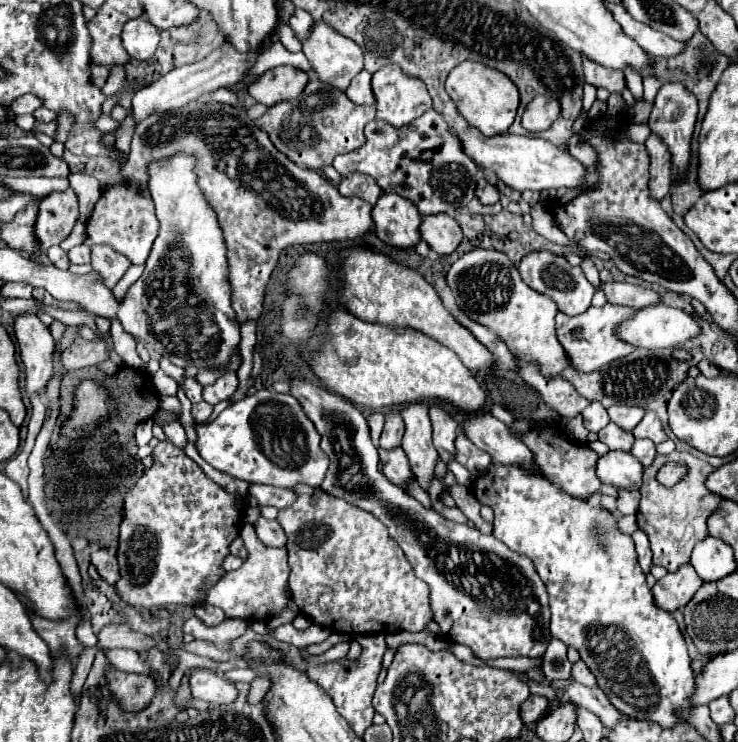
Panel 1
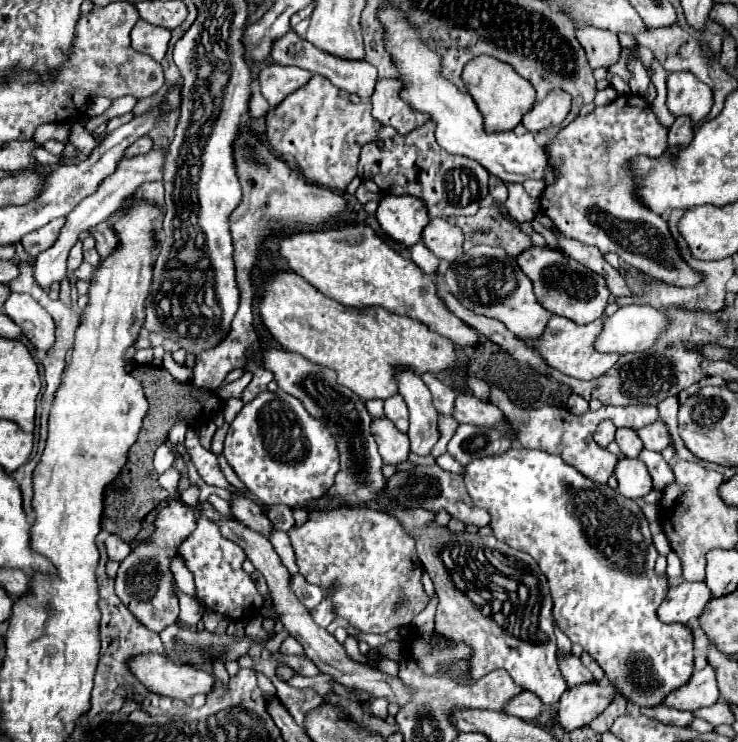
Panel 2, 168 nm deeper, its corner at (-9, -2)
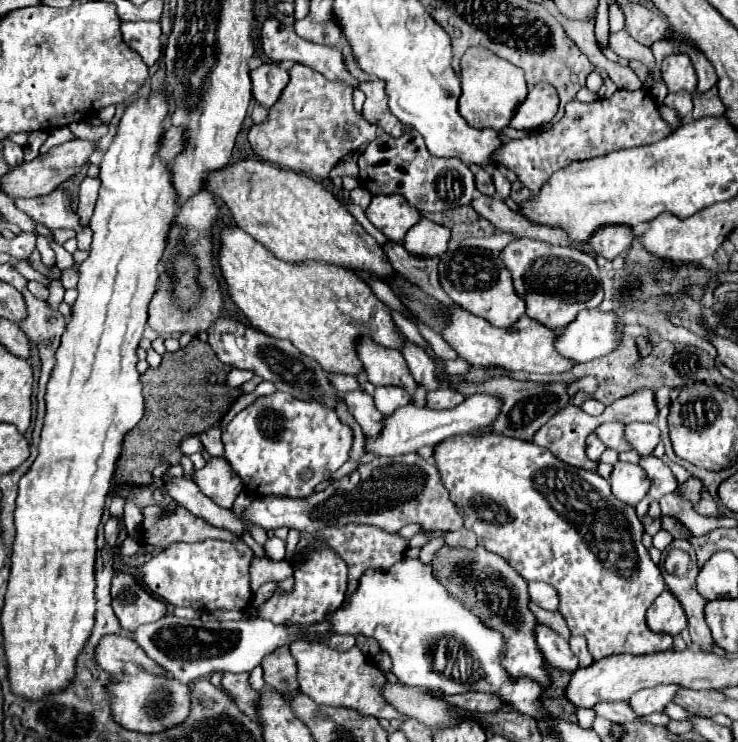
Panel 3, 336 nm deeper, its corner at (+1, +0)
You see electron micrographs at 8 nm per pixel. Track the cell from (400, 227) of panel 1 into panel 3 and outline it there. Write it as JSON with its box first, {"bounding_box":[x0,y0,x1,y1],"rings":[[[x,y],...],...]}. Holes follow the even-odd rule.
{"bounding_box":[366,195,420,243],"rings":[[[374,195],[366,209],[366,217],[376,229],[396,243],[402,243],[408,229],[420,221],[420,213],[400,195]]]}

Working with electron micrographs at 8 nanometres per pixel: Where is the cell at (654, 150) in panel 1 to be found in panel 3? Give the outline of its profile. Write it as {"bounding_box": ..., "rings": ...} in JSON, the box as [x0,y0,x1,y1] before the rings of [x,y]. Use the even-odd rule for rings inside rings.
{"bounding_box":[664,93,692,119],"rings":[[[668,93],[664,99],[664,105],[674,109],[680,119],[686,117],[686,113],[692,113],[692,95],[690,93]]]}

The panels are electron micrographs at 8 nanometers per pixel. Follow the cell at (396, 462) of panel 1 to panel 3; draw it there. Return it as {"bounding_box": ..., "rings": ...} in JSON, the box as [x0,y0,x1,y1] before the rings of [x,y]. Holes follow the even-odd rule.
{"bounding_box":[344,391,384,439],"rings":[[[350,391],[344,395],[348,411],[354,415],[358,425],[362,427],[364,435],[368,439],[376,439],[382,433],[384,417],[380,417],[380,411],[374,407],[372,397],[366,391]]]}

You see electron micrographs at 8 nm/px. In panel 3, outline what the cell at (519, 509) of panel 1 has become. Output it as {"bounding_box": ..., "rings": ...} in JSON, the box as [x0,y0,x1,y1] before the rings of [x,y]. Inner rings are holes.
{"bounding_box":[434,433,674,661],"rings":[[[490,433],[480,437],[458,435],[442,441],[434,449],[434,463],[464,517],[464,527],[474,531],[486,549],[502,555],[526,581],[544,581],[558,591],[560,615],[572,635],[586,637],[594,661],[614,653],[640,655],[674,649],[670,633],[652,631],[644,619],[646,607],[666,589],[664,577],[642,545],[644,529],[634,507],[616,499],[606,479],[594,471],[584,471],[560,461],[548,453],[548,449],[540,449],[532,441]]]}

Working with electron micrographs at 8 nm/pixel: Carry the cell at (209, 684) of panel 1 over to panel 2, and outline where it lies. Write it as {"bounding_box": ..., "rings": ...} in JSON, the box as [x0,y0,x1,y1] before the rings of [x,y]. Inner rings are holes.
{"bounding_box":[126,653,214,701],"rings":[[[142,653],[134,655],[126,669],[152,693],[174,697],[182,701],[190,701],[194,695],[212,691],[214,679],[210,673],[202,669],[194,669],[190,665],[178,665],[164,655],[158,653]]]}

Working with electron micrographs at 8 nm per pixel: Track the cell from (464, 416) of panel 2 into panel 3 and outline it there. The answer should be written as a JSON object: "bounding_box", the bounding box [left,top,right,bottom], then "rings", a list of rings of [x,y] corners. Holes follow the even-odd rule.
{"bounding_box":[428,387,464,409],"rings":[[[450,387],[438,389],[436,393],[428,393],[428,407],[430,409],[452,409],[452,407],[460,405],[462,401],[464,401],[464,397]]]}

